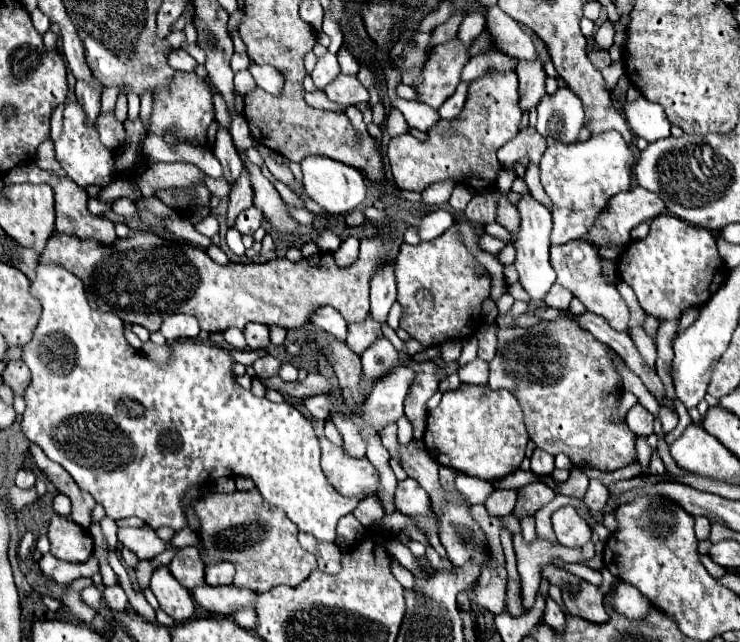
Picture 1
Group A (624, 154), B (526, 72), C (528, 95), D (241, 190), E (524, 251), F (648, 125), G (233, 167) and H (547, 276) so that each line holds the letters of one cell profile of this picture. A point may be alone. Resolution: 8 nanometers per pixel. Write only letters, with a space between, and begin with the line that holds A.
A
B C
D
E H
F
G

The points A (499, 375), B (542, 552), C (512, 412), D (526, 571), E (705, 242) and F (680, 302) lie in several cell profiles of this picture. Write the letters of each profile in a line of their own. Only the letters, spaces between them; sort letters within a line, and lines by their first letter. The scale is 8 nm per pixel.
A
B D
C
E F

